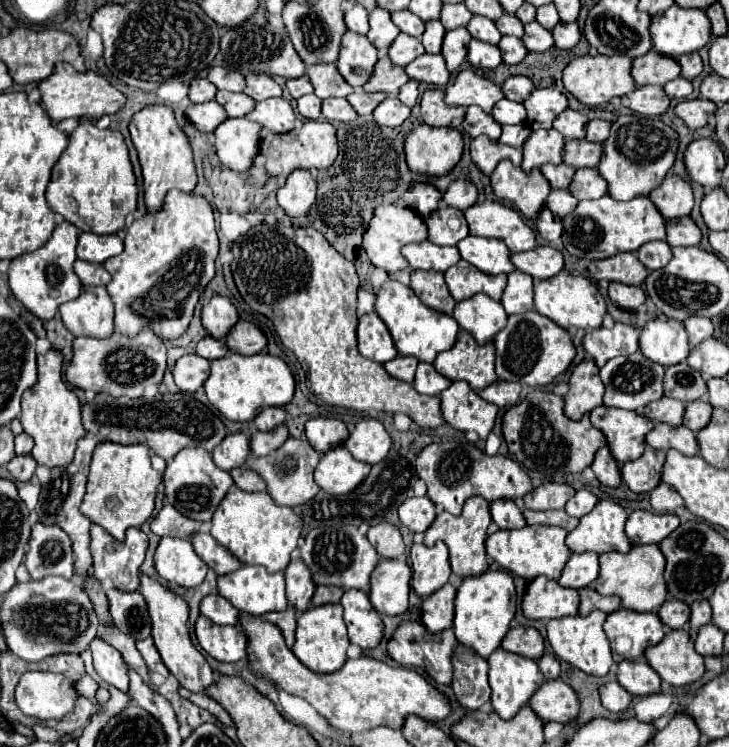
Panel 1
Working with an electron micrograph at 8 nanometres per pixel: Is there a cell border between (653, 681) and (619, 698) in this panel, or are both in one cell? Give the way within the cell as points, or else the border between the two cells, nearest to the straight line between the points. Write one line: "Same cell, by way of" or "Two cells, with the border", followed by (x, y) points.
Two cells, with the border (614, 678), (622, 685), (622, 688), (625, 688), (634, 698)

